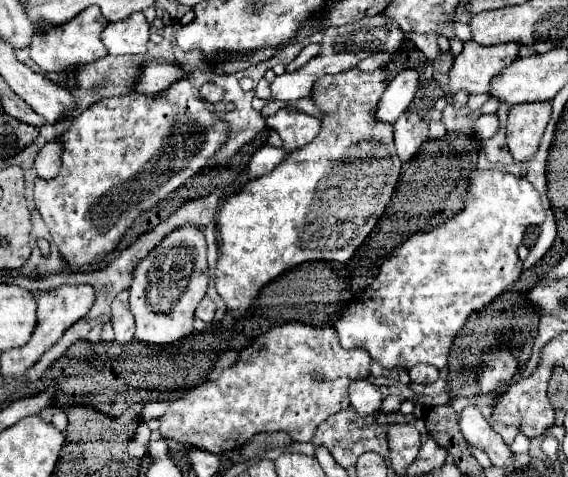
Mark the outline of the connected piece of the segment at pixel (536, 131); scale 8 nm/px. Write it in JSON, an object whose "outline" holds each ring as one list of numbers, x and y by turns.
{"outline":[[549,102,515,104,509,110,507,146,517,162,529,160,537,152,549,116,551,116]]}

